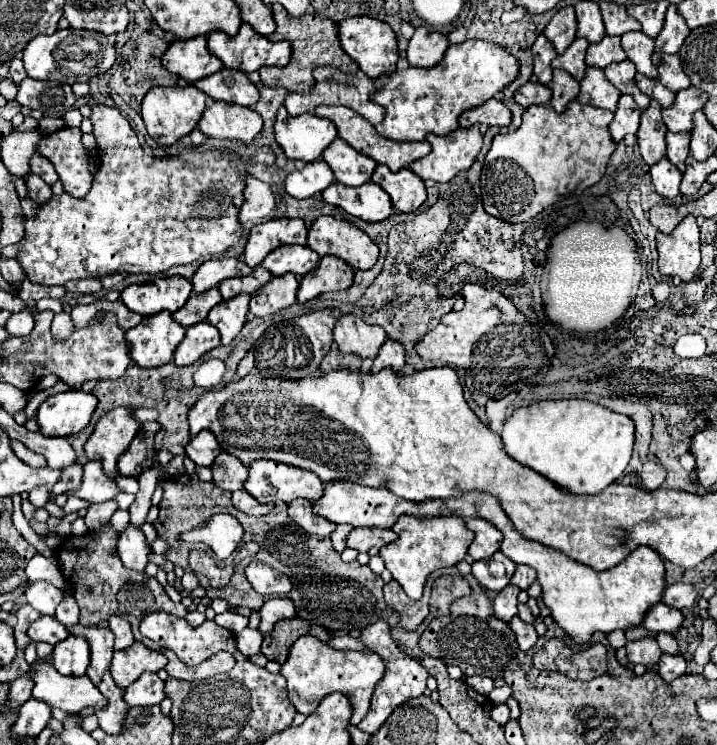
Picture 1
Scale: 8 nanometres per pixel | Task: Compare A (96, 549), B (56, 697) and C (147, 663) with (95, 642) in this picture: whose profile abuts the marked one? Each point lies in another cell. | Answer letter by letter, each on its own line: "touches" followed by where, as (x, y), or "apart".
A: touches (86, 625)
B: touches (90, 680)
C: touches (111, 660)

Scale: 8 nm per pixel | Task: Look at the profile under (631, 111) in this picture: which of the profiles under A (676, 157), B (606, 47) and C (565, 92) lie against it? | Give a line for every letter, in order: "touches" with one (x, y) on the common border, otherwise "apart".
A: apart
B: apart
C: apart

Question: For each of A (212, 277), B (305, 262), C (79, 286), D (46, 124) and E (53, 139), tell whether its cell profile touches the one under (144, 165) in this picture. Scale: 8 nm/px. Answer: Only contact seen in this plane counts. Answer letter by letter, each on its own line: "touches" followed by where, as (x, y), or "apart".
A: touches (214, 256)
B: apart
C: touches (82, 278)
D: apart
E: touches (86, 192)

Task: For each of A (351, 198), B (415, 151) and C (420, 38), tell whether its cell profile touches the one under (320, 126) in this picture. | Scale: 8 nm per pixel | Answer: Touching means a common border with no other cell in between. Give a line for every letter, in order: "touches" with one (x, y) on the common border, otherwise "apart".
A: apart
B: touches (330, 121)
C: apart

